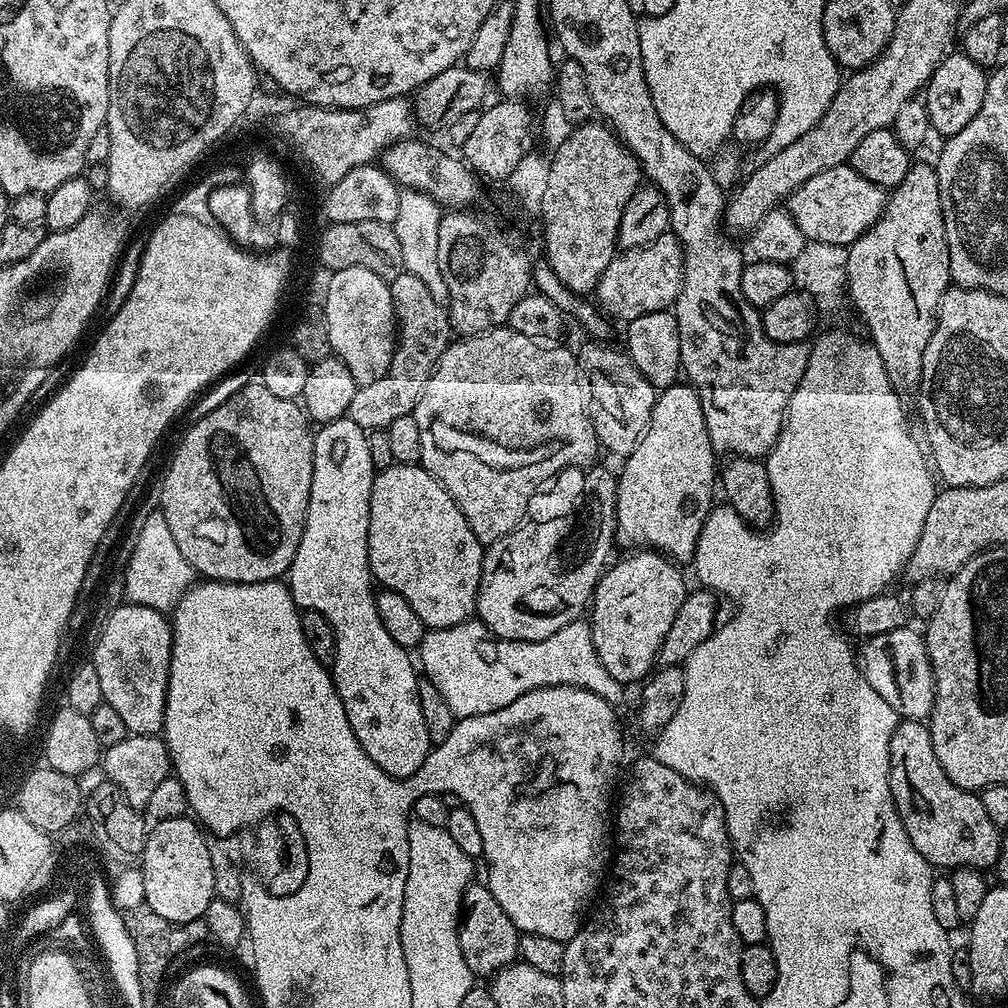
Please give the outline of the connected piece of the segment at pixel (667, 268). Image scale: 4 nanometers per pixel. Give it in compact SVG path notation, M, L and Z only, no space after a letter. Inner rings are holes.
M669 230L664 232L652 244L645 248L629 248L621 251L606 266L606 270L600 275L598 293L599 303L609 308L621 322L627 322L634 318L642 318L642 314L654 314L671 309L676 299L680 296L680 287L684 284L684 249L680 247L680 240L675 232Z

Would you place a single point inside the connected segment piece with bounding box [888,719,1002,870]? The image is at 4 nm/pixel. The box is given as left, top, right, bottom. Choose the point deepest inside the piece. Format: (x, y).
(949, 826)

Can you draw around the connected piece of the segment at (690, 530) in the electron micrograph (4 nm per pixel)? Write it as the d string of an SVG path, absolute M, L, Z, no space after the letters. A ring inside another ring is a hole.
M677 382L663 389L663 391L657 395L656 405L652 411L648 429L644 432L644 437L638 442L636 449L623 461L624 469L618 472L616 532L618 533L619 539L624 539L628 544L636 544L632 546L643 546L645 549L655 550L676 562L681 562L680 560L691 561L696 554L696 543L702 534L702 526L706 522L709 512L711 512L714 507L712 491L718 488L718 476L716 480L716 459L718 459L718 453L710 442L710 434L706 430L706 418L702 414L702 406L700 405L700 399L698 398L695 388L687 382Z

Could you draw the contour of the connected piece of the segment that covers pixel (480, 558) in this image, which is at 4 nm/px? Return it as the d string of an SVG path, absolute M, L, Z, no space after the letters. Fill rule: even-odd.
M392 463L390 467L377 471L372 478L372 489L370 490L370 526L368 527L368 569L372 572L373 581L381 589L398 594L410 602L410 610L422 618L425 629L449 628L455 624L463 624L476 611L476 595L480 589L480 575L482 574L482 562L484 561L485 545L481 544L480 539L470 530L466 518L462 514L460 507L450 498L447 490L438 483L420 464L398 464Z

